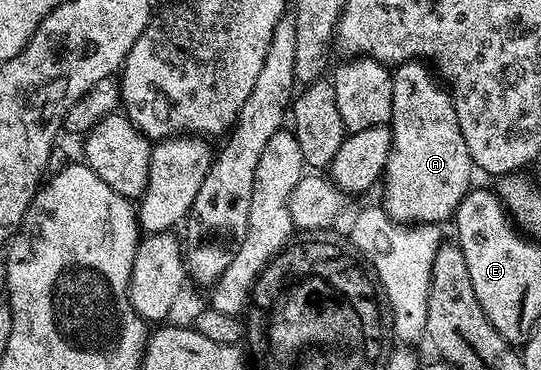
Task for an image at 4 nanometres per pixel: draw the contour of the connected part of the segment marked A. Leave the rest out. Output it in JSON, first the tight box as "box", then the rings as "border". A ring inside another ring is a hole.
{"box":[381,60,476,226],"border":[[[407,60],[392,72],[392,118],[388,125],[392,146],[381,203],[391,220],[407,226],[449,221],[470,191],[470,175],[476,172],[468,146],[464,146],[464,134],[460,134],[454,101],[437,83],[435,73],[421,60]]]}

